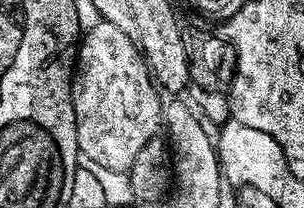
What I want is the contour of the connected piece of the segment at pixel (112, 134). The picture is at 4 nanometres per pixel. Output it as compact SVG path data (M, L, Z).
M101 21L94 28L83 32L78 43L78 54L74 60L72 77L72 104L76 118L76 140L79 151L86 153L93 161L98 161L103 168L129 172L134 159L151 139L157 138L162 131L161 92L148 70L144 53L138 43L126 37L117 26Z

